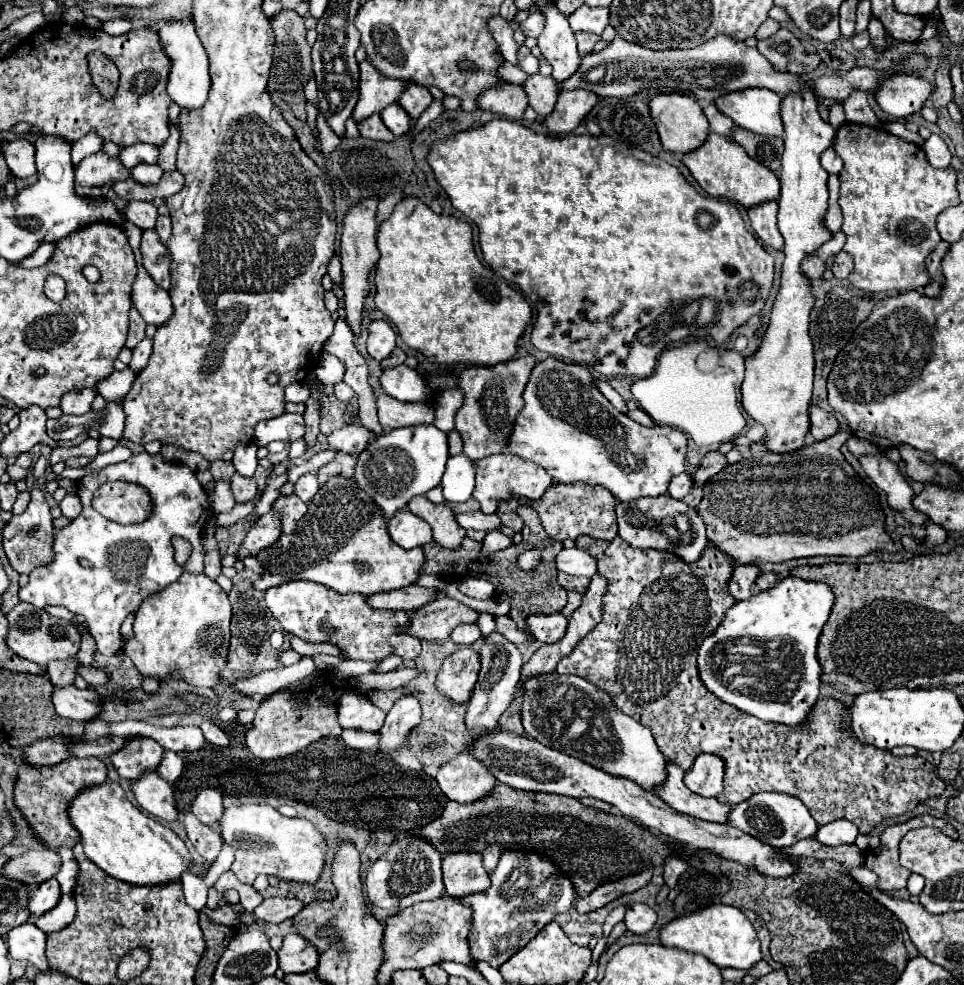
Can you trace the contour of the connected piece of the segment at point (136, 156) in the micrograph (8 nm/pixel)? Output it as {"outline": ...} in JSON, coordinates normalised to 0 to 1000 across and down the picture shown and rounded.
{"outline":[[[141,145],[135,149],[129,149],[124,155],[124,161],[131,172],[137,172],[143,165],[162,165],[164,163],[164,149],[156,145]]]}

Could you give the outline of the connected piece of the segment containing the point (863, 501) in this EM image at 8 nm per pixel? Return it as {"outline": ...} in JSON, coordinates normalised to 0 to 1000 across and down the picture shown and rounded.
{"outline":[[[869,436],[863,444],[857,444],[855,448],[846,448],[842,452],[834,452],[834,456],[826,456],[826,460],[801,460],[795,462],[790,466],[772,466],[768,470],[755,472],[751,474],[743,484],[734,486],[730,490],[730,507],[724,515],[726,525],[732,531],[732,541],[734,547],[745,553],[753,563],[757,563],[763,572],[811,572],[811,570],[820,570],[820,568],[828,568],[828,565],[844,565],[844,563],[876,563],[876,565],[896,565],[905,559],[920,559],[928,561],[929,556],[927,549],[923,547],[923,543],[917,537],[917,519],[913,515],[913,507],[911,501],[884,476],[884,472],[873,464],[871,454],[880,448],[884,440],[878,436]]]}

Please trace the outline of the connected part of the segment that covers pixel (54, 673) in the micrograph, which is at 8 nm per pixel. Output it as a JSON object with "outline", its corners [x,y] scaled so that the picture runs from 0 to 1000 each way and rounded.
{"outline":[[[68,669],[68,671],[54,671],[48,675],[48,683],[54,691],[56,697],[68,697],[77,693],[79,687],[79,669]]]}

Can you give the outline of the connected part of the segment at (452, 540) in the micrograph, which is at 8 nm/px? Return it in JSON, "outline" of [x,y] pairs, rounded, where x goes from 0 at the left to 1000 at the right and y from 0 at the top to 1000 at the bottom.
{"outline":[[[429,505],[423,511],[423,517],[448,535],[452,551],[469,559],[473,559],[479,553],[483,539],[471,529],[471,519],[467,515],[450,513],[442,505]]]}

